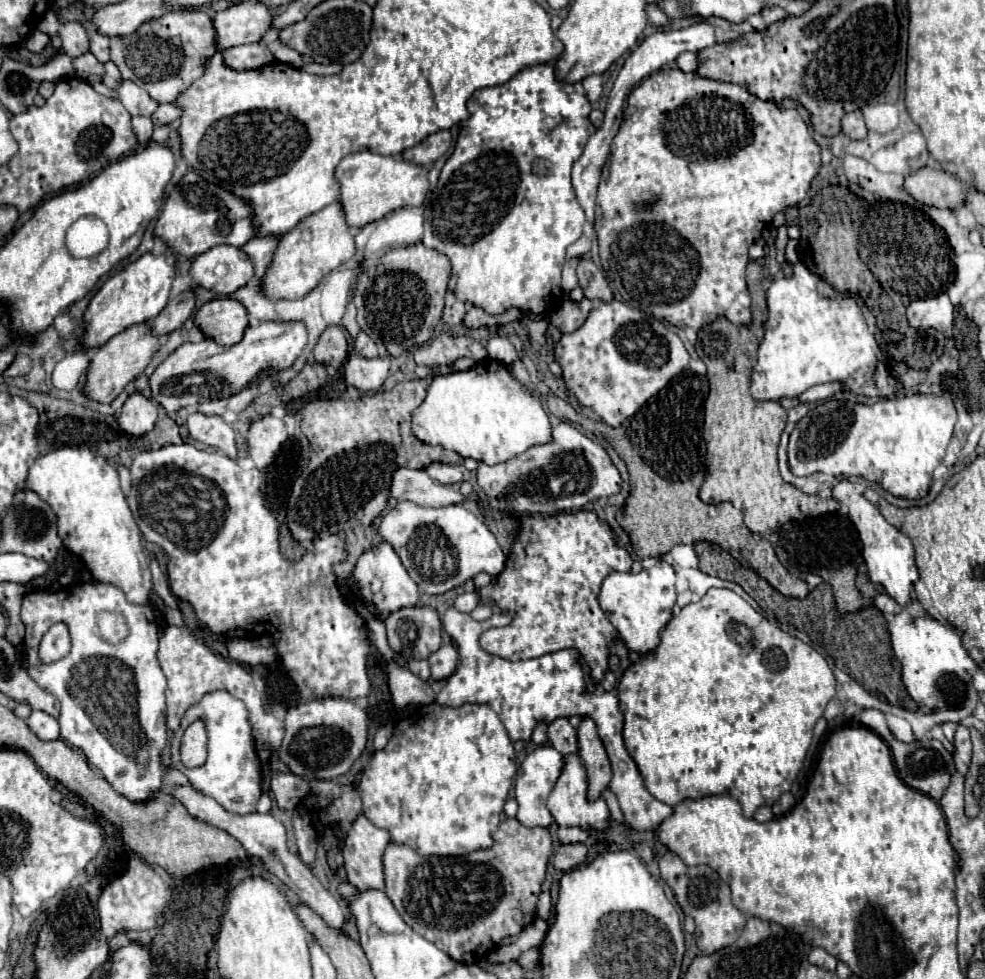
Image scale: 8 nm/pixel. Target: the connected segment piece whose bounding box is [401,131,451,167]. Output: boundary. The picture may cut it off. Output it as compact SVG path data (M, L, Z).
M437 131L429 137L425 137L421 143L405 149L401 153L401 157L405 161L413 161L415 165L429 167L429 165L433 165L433 161L437 161L441 155L445 155L449 145L451 145L451 133L449 131Z

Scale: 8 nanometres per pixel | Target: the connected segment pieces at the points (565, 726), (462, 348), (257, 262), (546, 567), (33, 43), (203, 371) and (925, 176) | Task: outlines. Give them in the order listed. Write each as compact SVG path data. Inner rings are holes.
M559 717L549 723L547 729L549 743L561 753L561 755L571 755L577 753L577 731L571 727L571 723L565 717Z
M439 333L433 341L425 343L415 351L415 363L417 365L453 365L459 357L471 357L475 361L485 361L487 351L481 343L475 339L463 335L463 337L451 337L447 333Z
M253 237L241 247L241 251L251 259L257 279L261 279L265 269L269 267L269 261L271 261L271 257L275 253L275 247L277 247L277 239L275 237L261 237L261 239Z
M595 511L549 517L519 515L517 523L519 529L505 569L495 583L477 589L481 601L495 601L499 609L513 615L513 621L507 627L485 631L481 647L509 661L575 649L589 665L591 681L599 683L608 670L609 649L617 637L617 629L599 605L599 589L609 573L631 571L631 555L619 547L617 533Z
M35 29L33 31L33 35L27 39L27 47L31 47L31 51L35 51L35 53L39 53L39 51L43 51L45 49L45 45L49 43L49 35L45 35L45 33L41 33L39 29Z
M261 321L259 325L249 325L245 329L243 339L231 347L221 347L211 339L205 339L199 343L183 343L153 371L153 375L149 379L151 395L167 411L177 411L181 407L195 405L205 399L231 397L231 395L239 393L245 385L255 381L261 371L279 373L279 371L291 367L295 363L295 359L301 355L305 345L307 345L307 329L305 329L305 323L301 323L301 321Z
M921 167L919 171L915 171L909 177L905 177L903 189L915 201L919 201L923 205L933 205L933 207L939 207L939 209L955 209L955 207L963 205L961 197L965 195L965 185L957 177L953 177L951 173L947 173L943 169L931 169L931 167Z

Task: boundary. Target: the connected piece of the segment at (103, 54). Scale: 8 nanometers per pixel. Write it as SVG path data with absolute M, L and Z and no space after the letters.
M93 33L91 35L91 53L101 61L101 63L107 63L109 61L109 39L101 33Z

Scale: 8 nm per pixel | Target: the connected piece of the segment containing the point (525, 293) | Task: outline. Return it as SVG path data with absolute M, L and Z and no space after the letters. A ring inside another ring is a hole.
M545 63L545 65L533 65L529 69L523 69L521 73L517 73L517 77L513 77L513 81L505 83L505 85L497 85L497 87L485 87L485 89L477 89L469 101L467 101L467 111L469 111L469 119L461 121L461 129L459 129L459 137L455 143L455 149L451 153L451 157L445 161L441 175L439 175L439 183L437 187L431 191L431 197L425 205L425 239L423 245L429 249L435 249L439 253L445 253L451 261L451 277L449 277L449 289L455 293L455 297L459 301L469 301L475 307L481 307L485 313L489 315L497 315L503 313L511 307L517 307L521 311L531 311L531 313L551 313L551 309L555 309L561 301L563 301L563 289L561 289L561 269L565 263L565 251L571 243L575 243L581 235L583 235L583 223L585 223L585 213L581 209L581 205L577 203L577 197L573 197L573 185L571 185L571 167L573 161L577 161L577 157L581 157L587 139L595 133L595 127L589 121L589 113L591 113L591 105L585 97L583 85L581 83L563 83L559 79L555 79L553 75L553 65ZM537 157L549 157L551 161L551 171L549 175L533 175L531 173L531 163Z

